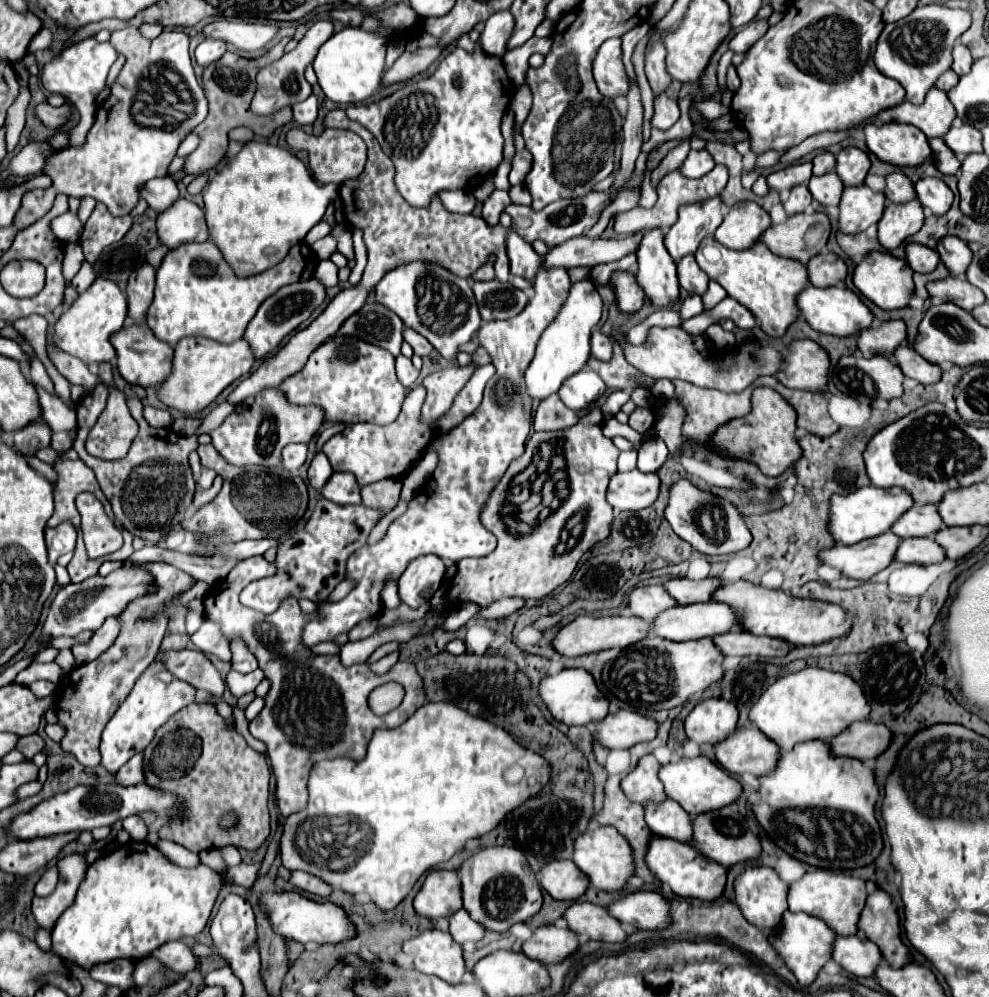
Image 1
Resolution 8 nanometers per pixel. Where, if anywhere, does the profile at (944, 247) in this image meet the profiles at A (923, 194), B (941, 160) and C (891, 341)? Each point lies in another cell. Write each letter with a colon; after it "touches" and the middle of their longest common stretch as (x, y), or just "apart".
A: apart
B: apart
C: apart

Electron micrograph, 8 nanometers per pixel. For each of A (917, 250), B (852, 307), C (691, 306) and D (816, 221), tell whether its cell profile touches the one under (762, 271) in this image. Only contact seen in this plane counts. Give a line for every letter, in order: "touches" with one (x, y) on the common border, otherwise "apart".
A: apart
B: touches (797, 303)
C: apart
D: touches (782, 256)

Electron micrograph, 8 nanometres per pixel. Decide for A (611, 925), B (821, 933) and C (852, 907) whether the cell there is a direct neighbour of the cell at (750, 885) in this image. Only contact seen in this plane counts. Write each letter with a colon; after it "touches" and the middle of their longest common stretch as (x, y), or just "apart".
A: apart
B: touches (780, 923)
C: touches (786, 897)

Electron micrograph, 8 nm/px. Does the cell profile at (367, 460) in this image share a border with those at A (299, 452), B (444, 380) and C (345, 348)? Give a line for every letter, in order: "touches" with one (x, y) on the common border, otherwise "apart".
A: apart
B: touches (421, 407)
C: touches (381, 425)

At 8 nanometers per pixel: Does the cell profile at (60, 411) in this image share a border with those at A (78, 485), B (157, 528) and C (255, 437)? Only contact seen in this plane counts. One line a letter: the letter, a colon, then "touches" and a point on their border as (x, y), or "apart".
A: apart
B: touches (76, 417)
C: apart

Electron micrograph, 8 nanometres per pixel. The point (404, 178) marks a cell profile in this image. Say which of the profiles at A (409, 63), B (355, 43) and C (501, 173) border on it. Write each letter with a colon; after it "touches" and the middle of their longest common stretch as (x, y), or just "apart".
A: touches (415, 78)
B: touches (353, 104)
C: touches (495, 169)

